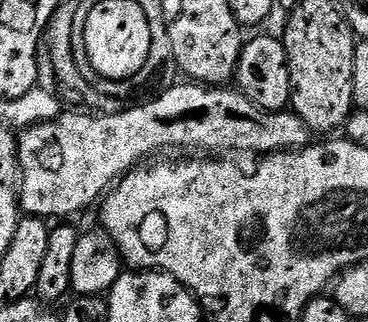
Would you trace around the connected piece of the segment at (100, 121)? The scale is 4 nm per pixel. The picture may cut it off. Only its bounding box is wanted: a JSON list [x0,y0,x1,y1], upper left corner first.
[17,81,310,221]

